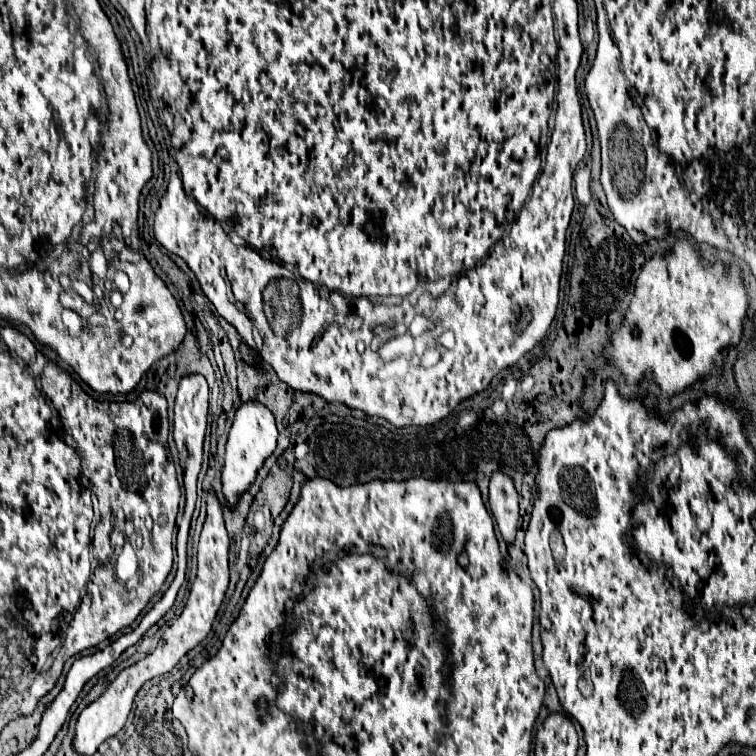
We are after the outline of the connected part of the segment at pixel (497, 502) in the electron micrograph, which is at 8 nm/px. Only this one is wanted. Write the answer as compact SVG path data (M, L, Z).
M493 472L489 484L489 506L503 540L511 544L519 528L519 496L509 476Z

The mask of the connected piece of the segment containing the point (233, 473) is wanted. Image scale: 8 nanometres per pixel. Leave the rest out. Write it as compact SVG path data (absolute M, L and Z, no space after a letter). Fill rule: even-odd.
M245 402L233 420L229 440L227 440L227 450L225 450L225 466L221 472L221 486L223 486L223 496L227 500L229 508L235 508L239 498L249 490L249 486L255 482L255 476L263 462L275 452L277 444L277 426L273 414L259 402Z

